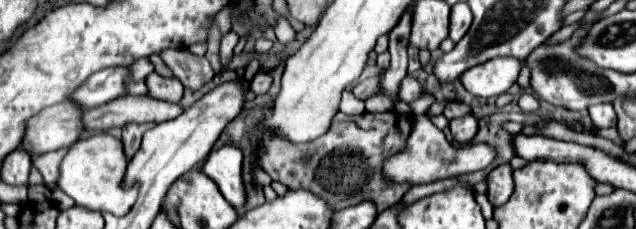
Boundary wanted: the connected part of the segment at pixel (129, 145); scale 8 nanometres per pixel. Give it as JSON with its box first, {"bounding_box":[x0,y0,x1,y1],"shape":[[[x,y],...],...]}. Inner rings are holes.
{"bounding_box":[122,124,154,158],"shape":[[[126,124],[122,128],[122,144],[124,144],[124,152],[128,154],[128,158],[132,158],[140,144],[142,144],[142,136],[146,130],[150,130],[154,124]]]}

